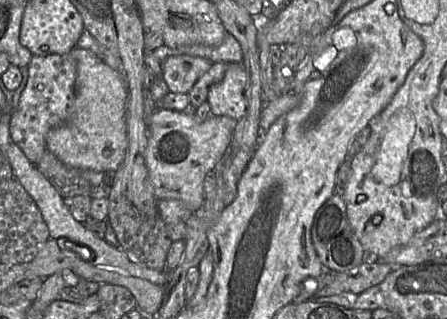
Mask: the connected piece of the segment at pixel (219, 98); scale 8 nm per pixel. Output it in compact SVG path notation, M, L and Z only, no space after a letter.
M230 62L223 79L209 88L207 101L214 116L240 120L247 111L247 71L242 62Z

